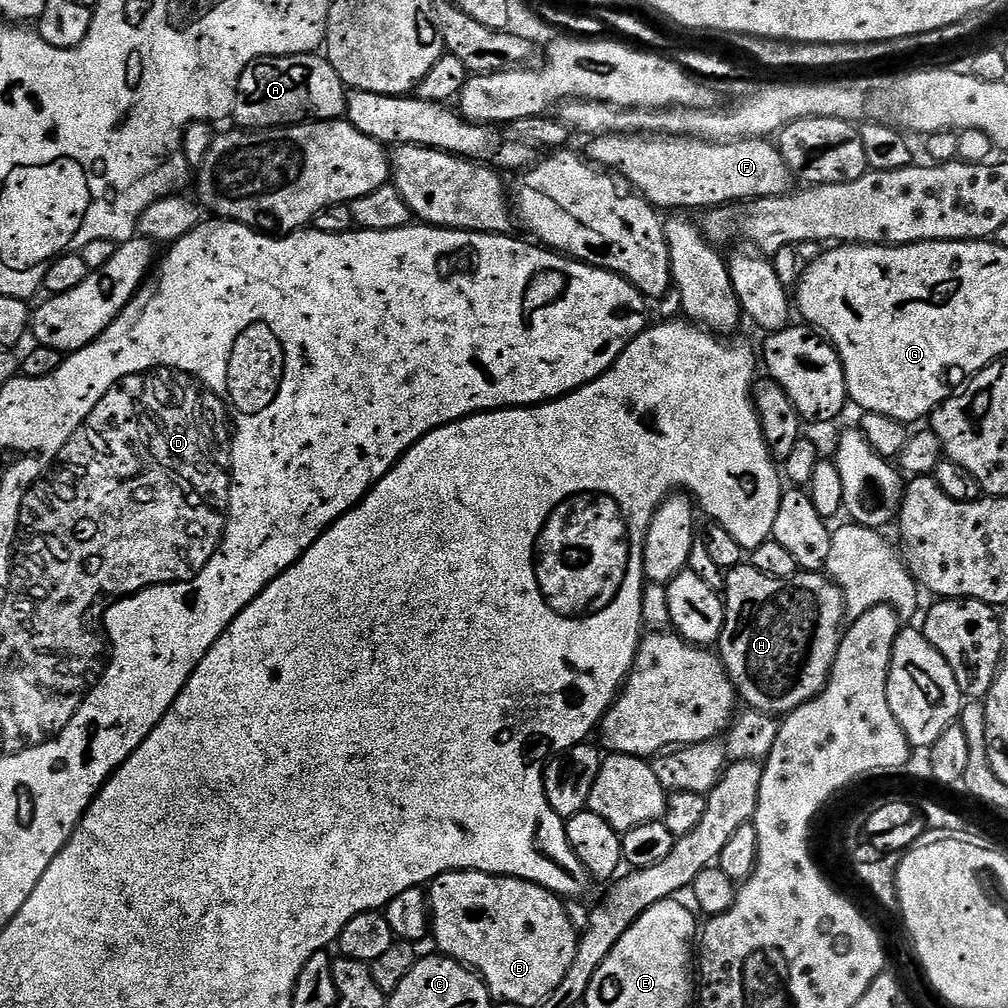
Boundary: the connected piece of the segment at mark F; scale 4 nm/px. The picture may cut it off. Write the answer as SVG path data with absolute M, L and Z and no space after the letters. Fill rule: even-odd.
M611 132L608 136L594 136L587 141L587 159L593 164L624 177L635 191L652 203L657 210L711 210L731 205L732 200L752 202L765 196L787 196L794 188L792 171L786 166L779 147L768 138L746 140L698 140L694 136L662 136L642 132Z

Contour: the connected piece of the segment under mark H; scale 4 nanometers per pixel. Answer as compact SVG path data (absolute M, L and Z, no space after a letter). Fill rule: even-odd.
M745 562L727 569L722 593L724 629L718 641L718 655L736 687L739 699L749 709L780 718L810 702L826 686L838 654L842 629L846 624L843 594L824 572L801 571L792 580L762 574Z

